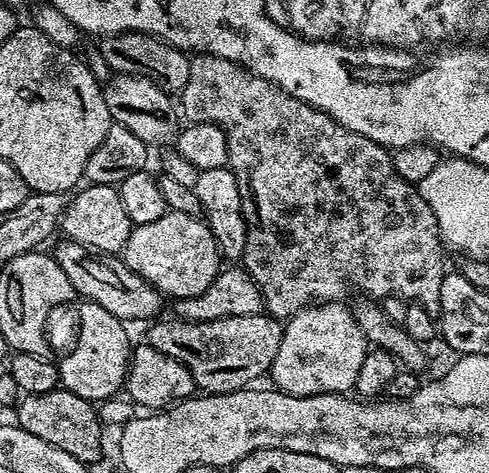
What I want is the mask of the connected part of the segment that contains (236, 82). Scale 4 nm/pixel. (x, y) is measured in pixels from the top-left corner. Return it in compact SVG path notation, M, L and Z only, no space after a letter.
M198 53L192 57L190 79L186 79L186 87L178 94L178 105L183 116L184 113L188 116L189 122L211 121L223 128L228 148L227 168L232 170L234 179L238 179L238 191L242 195L242 211L246 223L246 247L242 265L254 279L262 295L267 316L287 319L310 305L343 302L345 300L343 297L347 295L351 285L356 289L361 289L364 292L361 294L368 299L400 297L407 303L417 301L426 312L432 315L439 314L442 279L446 272L446 266L444 266L446 246L440 235L438 219L434 219L434 211L430 211L430 203L422 199L419 188L404 179L402 175L398 175L392 162L393 154L389 150L366 139L366 135L358 135L358 131L350 131L342 127L342 123L338 123L322 110L308 105L302 99L296 99L294 95L282 91L282 87L254 75L244 66L230 59L222 59L213 53Z

